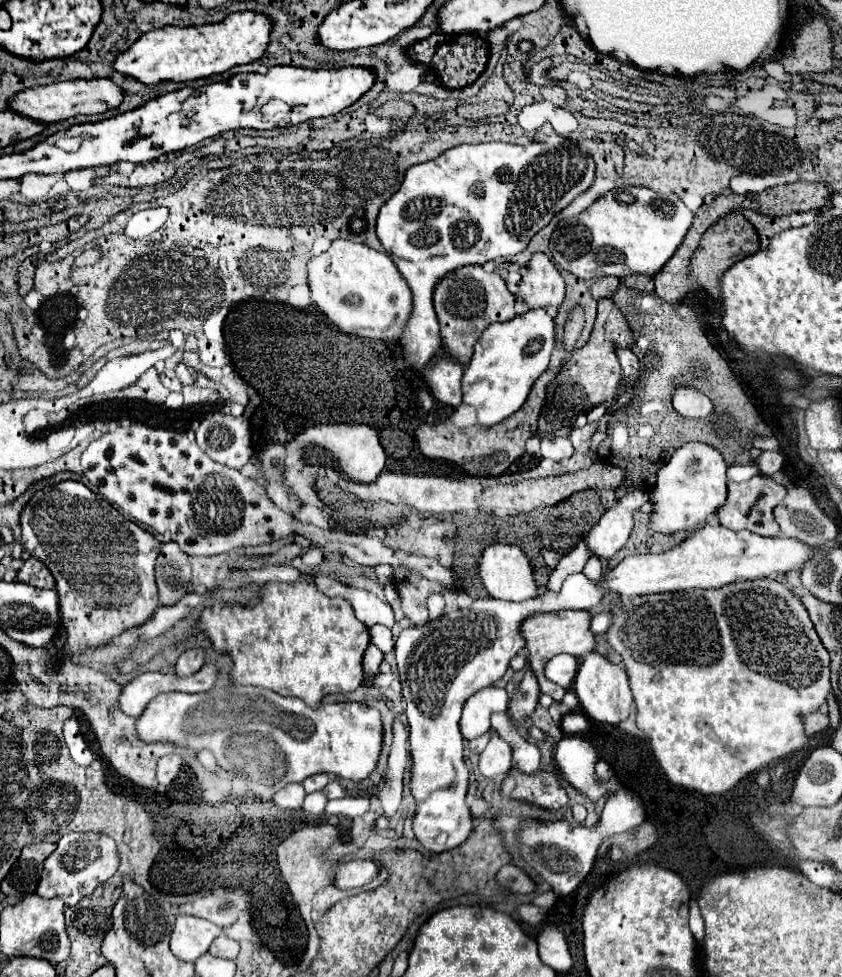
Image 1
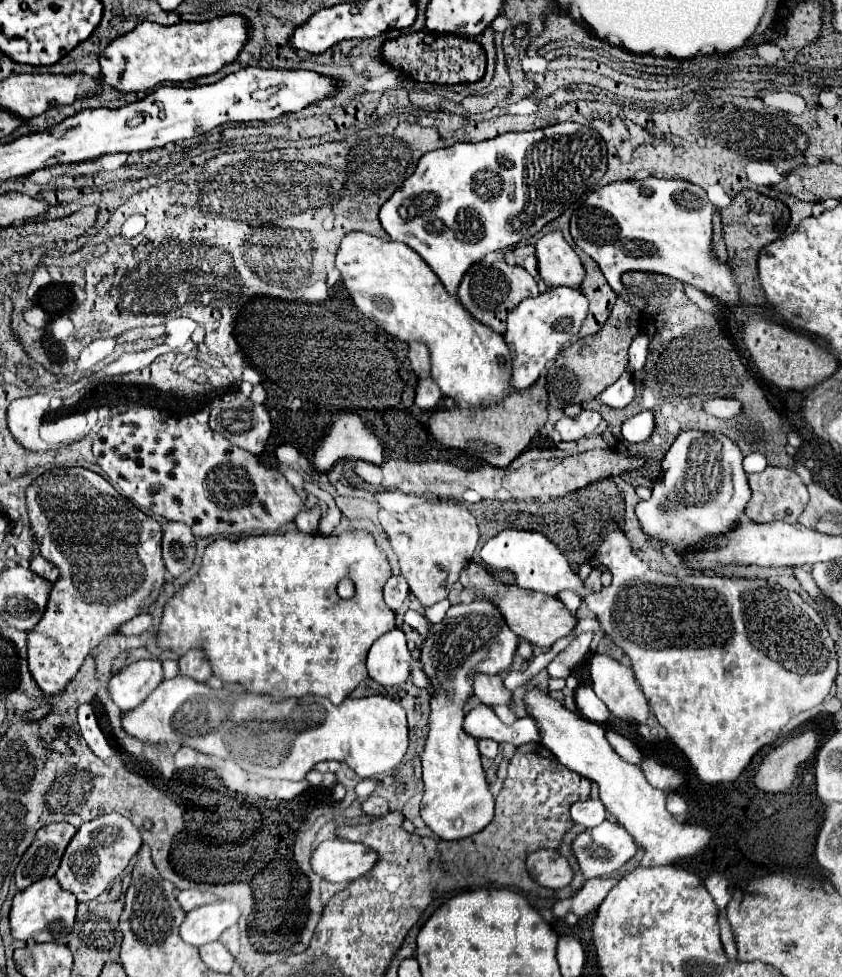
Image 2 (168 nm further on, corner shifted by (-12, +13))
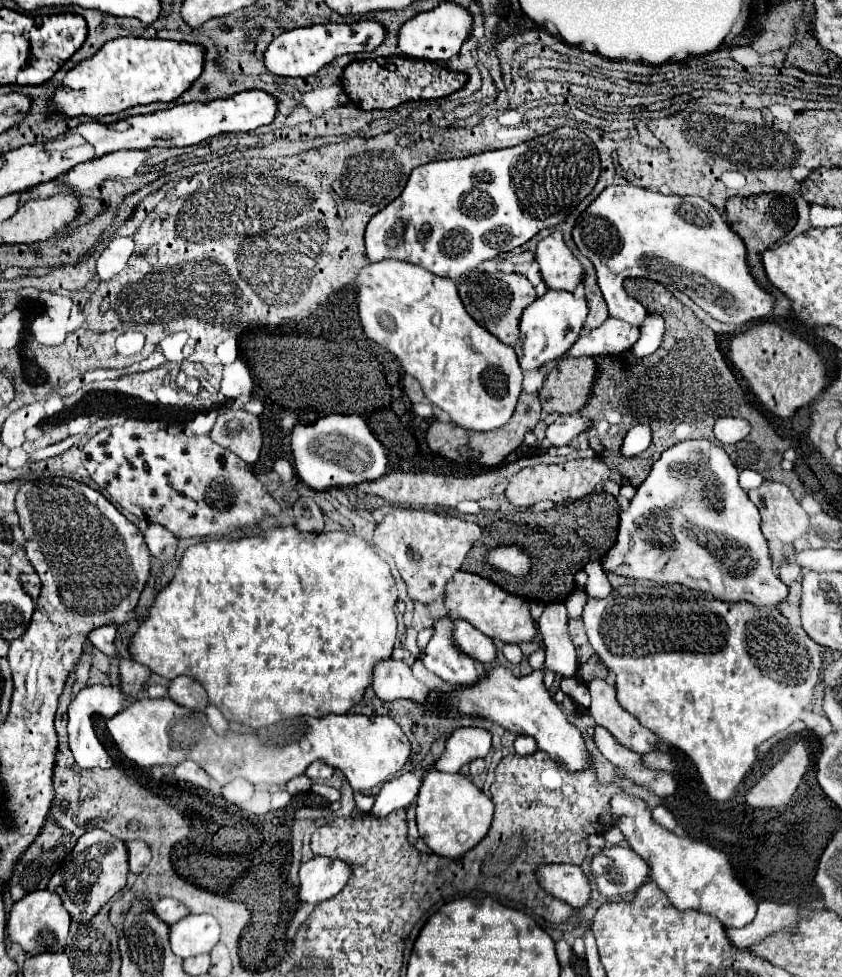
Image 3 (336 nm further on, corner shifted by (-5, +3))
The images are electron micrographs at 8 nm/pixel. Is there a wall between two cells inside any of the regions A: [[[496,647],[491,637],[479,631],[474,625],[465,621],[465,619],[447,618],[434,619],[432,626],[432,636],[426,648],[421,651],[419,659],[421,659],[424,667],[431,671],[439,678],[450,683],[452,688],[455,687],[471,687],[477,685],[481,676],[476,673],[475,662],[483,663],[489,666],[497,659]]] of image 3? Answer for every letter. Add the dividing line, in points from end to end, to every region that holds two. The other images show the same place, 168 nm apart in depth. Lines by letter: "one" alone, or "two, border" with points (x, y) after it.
A: two, border (454, 619), (452, 621), (452, 641), (461, 652), (475, 661)

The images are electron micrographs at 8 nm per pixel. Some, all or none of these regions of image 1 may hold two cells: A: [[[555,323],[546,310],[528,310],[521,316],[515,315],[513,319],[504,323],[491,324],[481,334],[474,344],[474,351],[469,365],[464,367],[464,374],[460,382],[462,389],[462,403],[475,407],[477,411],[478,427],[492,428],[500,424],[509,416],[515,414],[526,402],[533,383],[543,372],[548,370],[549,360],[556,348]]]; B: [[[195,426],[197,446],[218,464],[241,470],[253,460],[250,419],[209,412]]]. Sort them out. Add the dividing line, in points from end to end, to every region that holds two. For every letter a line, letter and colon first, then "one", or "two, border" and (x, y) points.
A: one
B: one

